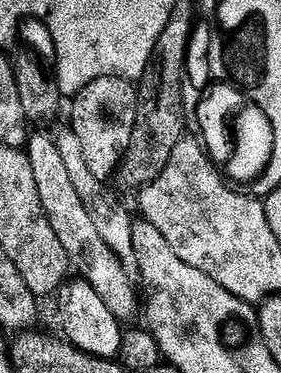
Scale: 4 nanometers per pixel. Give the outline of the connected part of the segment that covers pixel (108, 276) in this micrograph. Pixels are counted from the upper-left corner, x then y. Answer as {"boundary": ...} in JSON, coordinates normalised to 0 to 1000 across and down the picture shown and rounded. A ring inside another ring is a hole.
{"boundary":[[[125,349],[107,357],[89,405],[103,424],[103,445],[117,445],[117,477],[132,488],[132,520],[146,531],[146,552],[174,584],[174,606],[189,606],[189,627],[235,665],[242,678],[295,676],[295,697],[310,705],[310,751],[320,780],[338,783],[388,820],[388,831],[427,853],[466,847],[502,826],[502,804],[488,791],[488,775],[463,761],[441,716],[402,676],[359,643],[345,614],[331,601],[331,584],[317,579],[302,550],[274,520],[270,501],[242,469],[242,448],[217,424],[199,367],[164,365],[153,349]]]}

